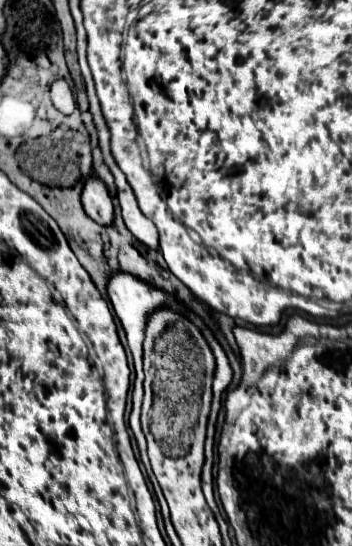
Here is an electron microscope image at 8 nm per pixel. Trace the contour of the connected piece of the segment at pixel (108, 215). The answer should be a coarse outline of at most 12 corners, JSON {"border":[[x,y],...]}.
{"border":[[99,178],[85,182],[81,202],[101,226],[113,224],[113,202]]}

